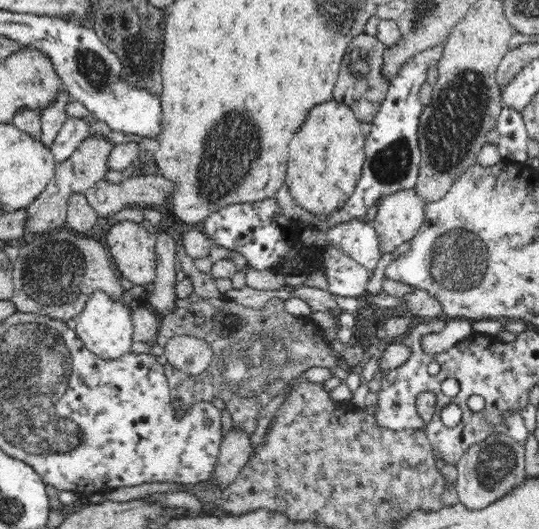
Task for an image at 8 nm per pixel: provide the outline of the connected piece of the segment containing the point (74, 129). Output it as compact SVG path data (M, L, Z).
M74 117L67 118L50 147L57 163L64 162L71 157L78 145L89 136L89 126L87 120Z

